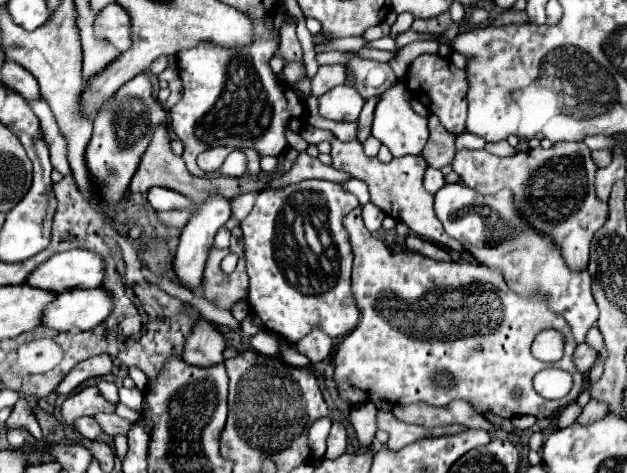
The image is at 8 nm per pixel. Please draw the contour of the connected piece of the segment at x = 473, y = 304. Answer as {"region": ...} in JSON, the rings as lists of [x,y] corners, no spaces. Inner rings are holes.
{"region":[[[362,206],[352,210],[344,218],[344,226],[350,234],[350,244],[354,250],[352,296],[360,310],[358,326],[338,344],[334,354],[334,384],[344,404],[358,406],[366,402],[384,400],[388,404],[426,402],[432,406],[446,406],[456,398],[464,398],[474,402],[474,406],[482,414],[494,412],[502,418],[532,414],[536,418],[546,418],[578,398],[578,392],[584,388],[584,376],[578,374],[578,370],[572,364],[572,352],[576,348],[576,342],[568,330],[566,320],[550,310],[548,300],[544,296],[516,294],[508,286],[500,270],[482,264],[438,262],[412,252],[394,254],[384,246],[382,240],[374,238],[366,230],[360,210]],[[542,330],[556,330],[564,336],[564,356],[560,362],[556,362],[556,368],[570,372],[574,378],[574,386],[570,394],[566,394],[560,400],[542,398],[532,386],[532,380],[540,370],[554,366],[536,360],[530,352],[532,340]],[[476,346],[482,346],[482,352],[478,352]],[[442,370],[450,372],[458,380],[454,388],[438,390],[434,386],[434,374]]]}

